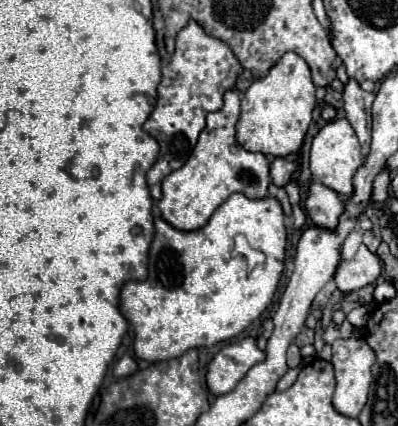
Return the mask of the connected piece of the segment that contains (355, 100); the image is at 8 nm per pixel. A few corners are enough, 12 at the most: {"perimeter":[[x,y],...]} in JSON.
{"perimeter":[[349,79],[343,93],[347,121],[361,153],[369,155],[371,105],[367,93]]}

